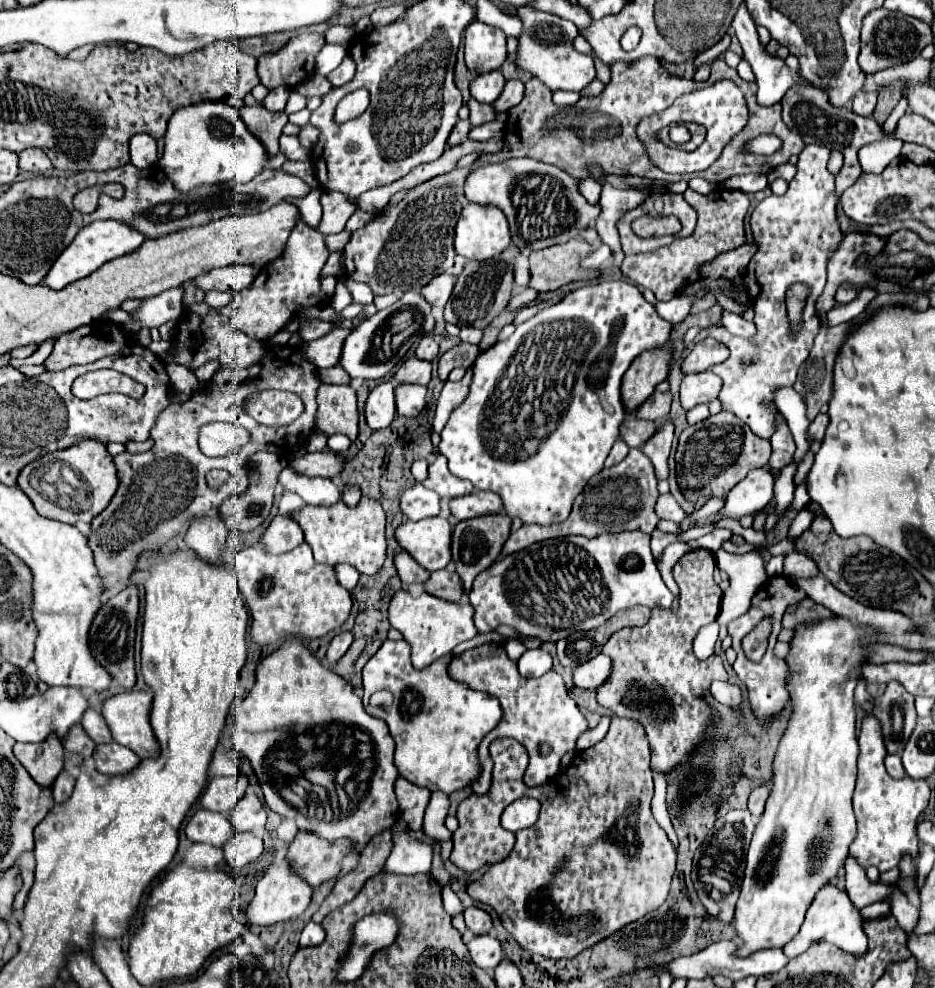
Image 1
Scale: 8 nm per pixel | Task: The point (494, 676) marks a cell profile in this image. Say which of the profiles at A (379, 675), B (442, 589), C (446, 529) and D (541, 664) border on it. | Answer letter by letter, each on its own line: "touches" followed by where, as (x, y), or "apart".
A: touches (485, 693)
B: apart
C: apart
D: touches (527, 676)

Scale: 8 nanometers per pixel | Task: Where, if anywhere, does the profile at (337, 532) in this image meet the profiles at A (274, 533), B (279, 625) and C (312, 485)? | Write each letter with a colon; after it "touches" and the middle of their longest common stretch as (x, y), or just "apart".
A: touches (299, 526)
B: touches (313, 556)
C: touches (327, 505)

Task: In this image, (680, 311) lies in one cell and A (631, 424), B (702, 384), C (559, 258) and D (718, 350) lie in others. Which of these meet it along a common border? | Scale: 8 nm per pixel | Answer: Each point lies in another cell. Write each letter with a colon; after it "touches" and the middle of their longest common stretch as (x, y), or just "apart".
A: apart
B: apart
C: apart
D: apart

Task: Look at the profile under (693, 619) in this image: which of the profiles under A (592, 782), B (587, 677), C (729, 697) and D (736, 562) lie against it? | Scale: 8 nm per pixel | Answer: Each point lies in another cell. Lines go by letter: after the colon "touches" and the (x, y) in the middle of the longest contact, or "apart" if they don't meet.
A: touches (645, 733)
B: touches (610, 671)
C: touches (717, 681)
D: touches (719, 606)

